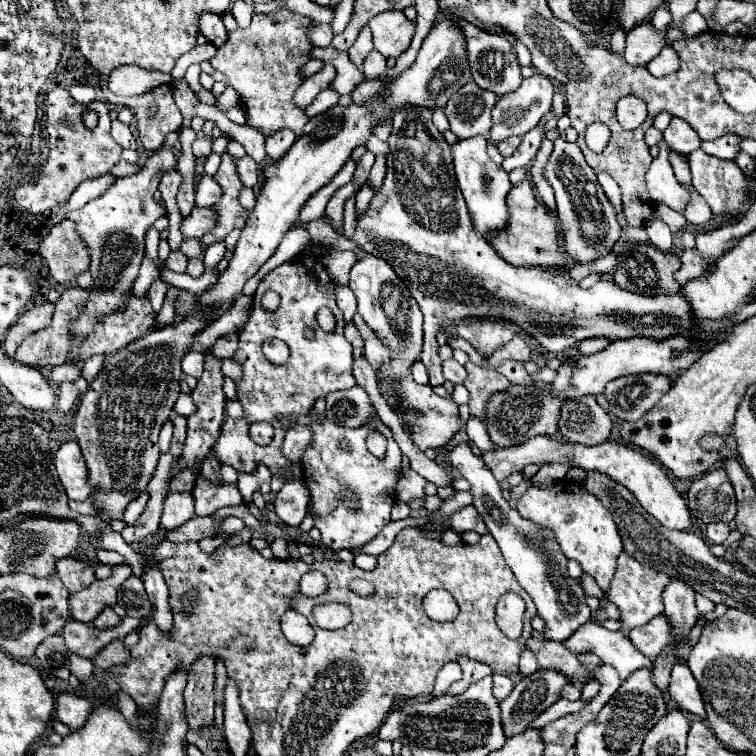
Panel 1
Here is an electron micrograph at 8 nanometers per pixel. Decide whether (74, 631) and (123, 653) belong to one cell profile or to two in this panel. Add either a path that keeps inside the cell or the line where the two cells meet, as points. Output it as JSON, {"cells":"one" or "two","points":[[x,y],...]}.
{"cells":"two","points":[[92,659],[97,652],[100,652],[113,640],[122,640]]}

